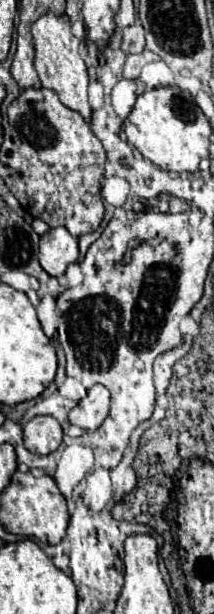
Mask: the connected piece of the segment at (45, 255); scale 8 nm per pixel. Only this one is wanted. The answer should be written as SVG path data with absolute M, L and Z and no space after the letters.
M64 227L50 229L40 237L38 259L48 275L62 277L66 267L78 259L78 239Z

